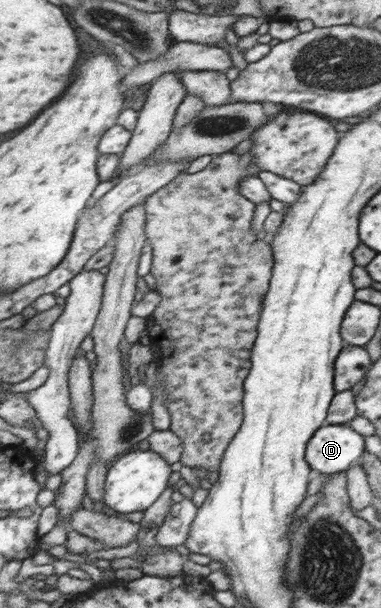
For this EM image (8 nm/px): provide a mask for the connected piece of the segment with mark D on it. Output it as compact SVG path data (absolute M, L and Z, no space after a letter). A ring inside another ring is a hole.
M325 425L307 443L307 465L325 475L346 472L348 464L362 454L362 436L345 425Z

